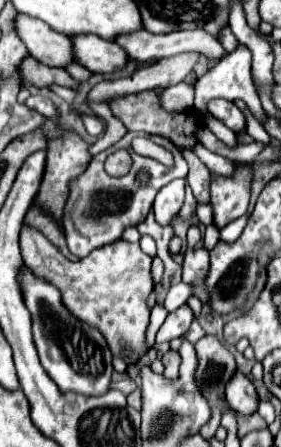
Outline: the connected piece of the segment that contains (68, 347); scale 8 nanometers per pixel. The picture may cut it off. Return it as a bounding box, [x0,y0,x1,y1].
[20,269,112,397]

